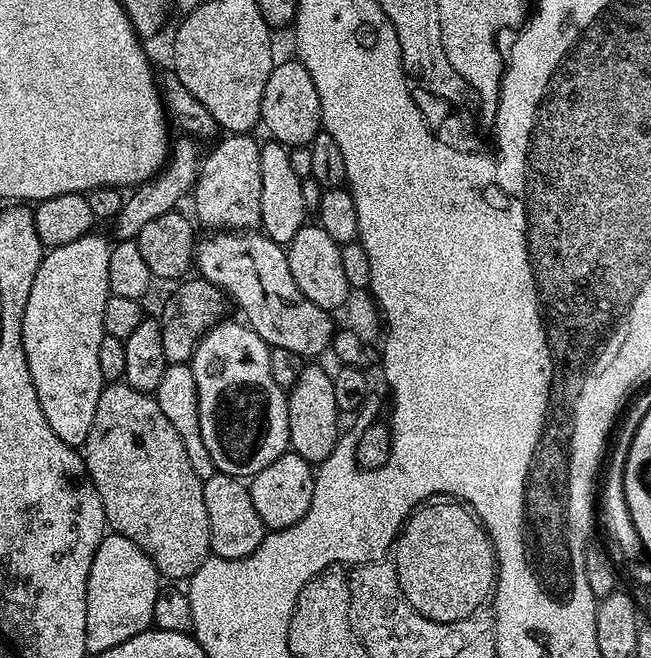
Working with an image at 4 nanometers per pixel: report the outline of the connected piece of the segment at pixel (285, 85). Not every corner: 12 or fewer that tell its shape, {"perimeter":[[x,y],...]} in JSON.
{"perimeter":[[299,59],[266,78],[260,118],[285,148],[321,131],[318,90]]}

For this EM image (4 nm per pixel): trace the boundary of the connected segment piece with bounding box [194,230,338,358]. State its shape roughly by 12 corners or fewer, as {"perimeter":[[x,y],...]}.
{"perimeter":[[220,230],[194,268],[269,348],[331,349],[338,324],[263,231]]}

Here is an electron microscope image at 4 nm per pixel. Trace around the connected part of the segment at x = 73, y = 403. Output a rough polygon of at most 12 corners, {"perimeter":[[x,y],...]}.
{"perimeter":[[107,236],[47,249],[22,346],[50,430],[90,434]]}

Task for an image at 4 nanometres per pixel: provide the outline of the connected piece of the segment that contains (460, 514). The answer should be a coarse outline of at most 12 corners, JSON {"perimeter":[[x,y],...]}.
{"perimeter":[[428,502],[396,536],[398,586],[418,614],[475,616],[496,586],[476,513]]}

